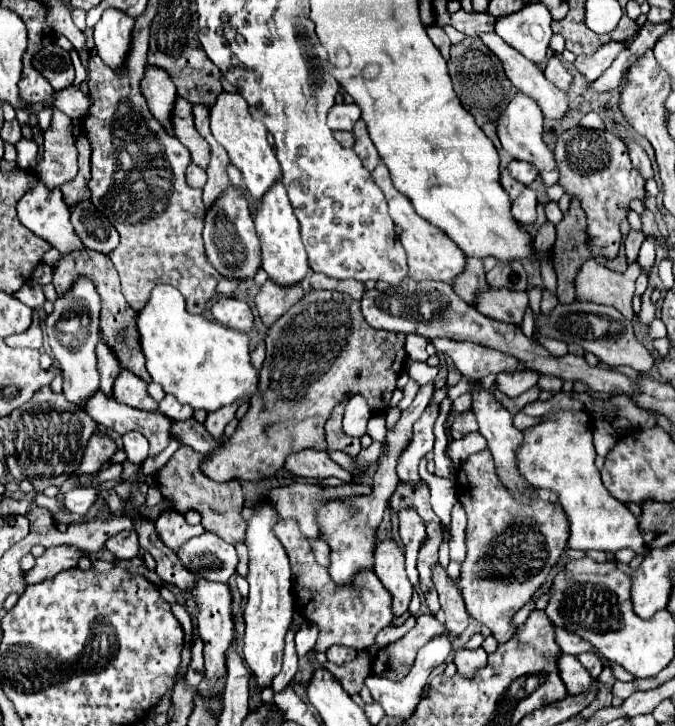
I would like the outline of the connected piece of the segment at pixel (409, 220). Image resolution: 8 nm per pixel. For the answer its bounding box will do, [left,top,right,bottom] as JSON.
[371,164,465,282]

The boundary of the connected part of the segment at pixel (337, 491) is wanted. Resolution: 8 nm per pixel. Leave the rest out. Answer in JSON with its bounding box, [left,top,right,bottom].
[269,482,371,538]

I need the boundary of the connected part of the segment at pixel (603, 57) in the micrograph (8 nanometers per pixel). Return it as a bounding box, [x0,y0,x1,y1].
[575,42,625,82]

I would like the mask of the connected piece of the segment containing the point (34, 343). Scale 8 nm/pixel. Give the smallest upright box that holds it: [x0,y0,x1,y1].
[5,322,43,348]

